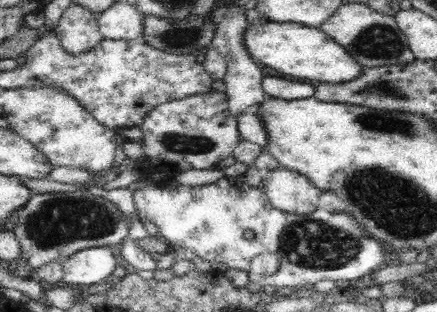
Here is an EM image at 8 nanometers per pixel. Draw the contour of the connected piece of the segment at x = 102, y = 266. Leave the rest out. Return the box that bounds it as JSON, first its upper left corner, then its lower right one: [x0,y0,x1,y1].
[63,246,118,285]

